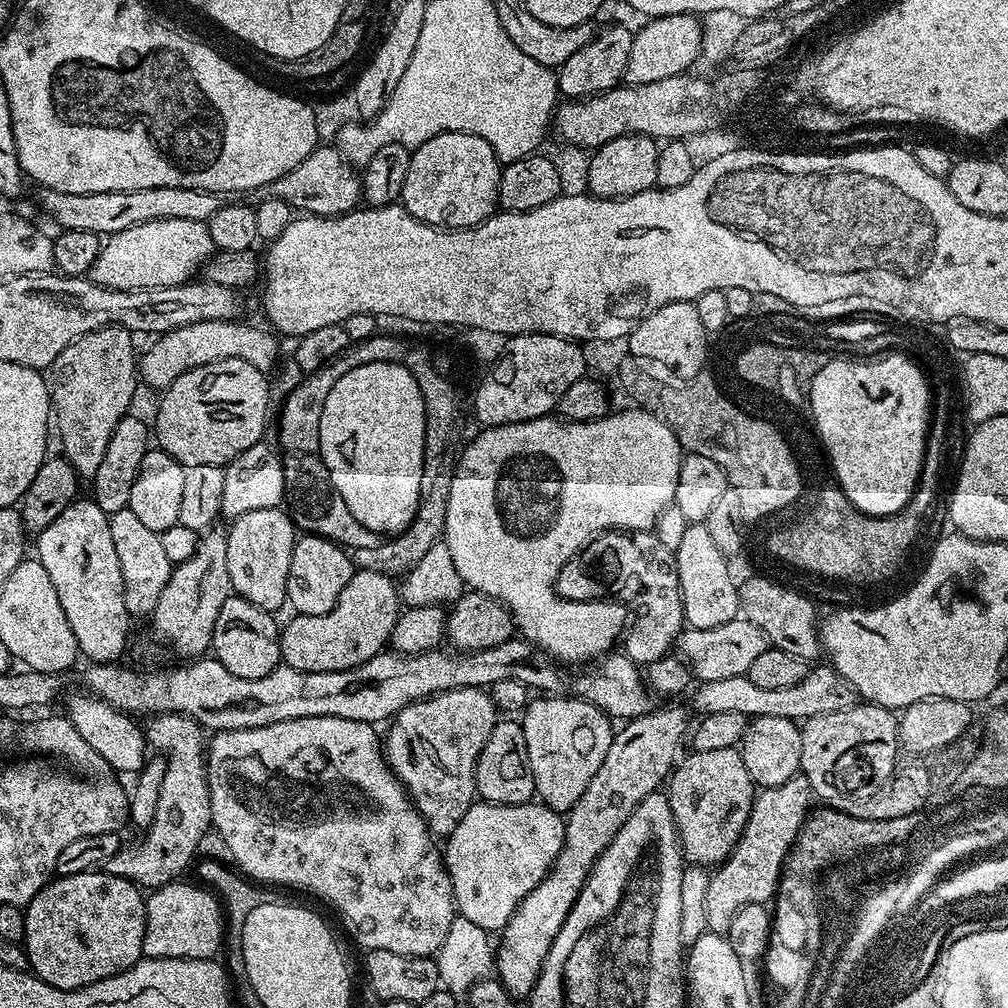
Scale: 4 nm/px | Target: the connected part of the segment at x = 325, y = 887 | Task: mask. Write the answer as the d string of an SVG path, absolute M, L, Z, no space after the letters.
M307 716L274 722L270 726L217 731L213 735L216 737L213 740L211 737L206 744L212 828L224 839L229 854L236 859L235 867L245 877L256 882L265 880L268 884L289 884L292 888L305 888L306 891L329 900L346 919L356 923L352 928L352 936L364 950L391 950L394 954L435 957L442 942L446 942L446 934L450 934L450 922L454 922L458 915L456 900L452 896L452 879L448 876L441 853L432 849L434 837L428 830L428 823L421 818L400 779L389 768L384 758L381 733L376 731L373 725L366 722L337 716Z

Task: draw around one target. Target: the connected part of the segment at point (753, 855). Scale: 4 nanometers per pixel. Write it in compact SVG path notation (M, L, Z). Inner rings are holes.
M802 774L790 778L790 782L782 782L782 786L757 791L756 798L752 801L750 818L735 850L711 873L708 881L706 922L709 932L726 934L730 930L730 922L734 922L734 916L738 914L738 910L742 910L742 906L767 905L775 897L784 865L796 842L796 835L809 815L808 803L811 800L814 800L812 787Z

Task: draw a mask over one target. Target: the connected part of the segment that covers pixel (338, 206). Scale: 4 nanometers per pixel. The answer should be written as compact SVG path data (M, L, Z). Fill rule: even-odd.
M318 146L306 159L298 162L298 166L294 166L294 170L282 174L282 178L262 186L258 192L261 197L273 196L286 202L293 210L299 210L304 214L342 216L346 212L353 211L361 203L362 180L357 169L349 164L344 155L340 153L339 147Z

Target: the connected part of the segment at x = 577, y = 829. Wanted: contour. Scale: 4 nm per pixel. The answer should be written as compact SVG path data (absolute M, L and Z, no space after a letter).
M660 708L650 710L637 720L629 720L623 725L624 728L615 733L610 742L610 750L606 750L606 758L602 766L598 766L598 774L590 778L590 786L586 786L586 794L578 798L578 802L566 813L564 822L564 845L558 854L558 858L552 864L552 869L544 880L520 902L516 907L516 913L510 918L510 922L502 929L498 936L498 947L494 952L494 972L498 979L506 986L511 996L527 998L531 996L534 986L538 982L538 974L546 962L546 956L550 954L550 946L554 938L558 938L558 930L566 922L582 886L587 882L592 872L596 859L614 842L618 830L634 814L636 807L651 792L657 791L667 781L674 765L677 763L676 751L680 748L680 739L685 739L689 731L688 716L680 708Z

